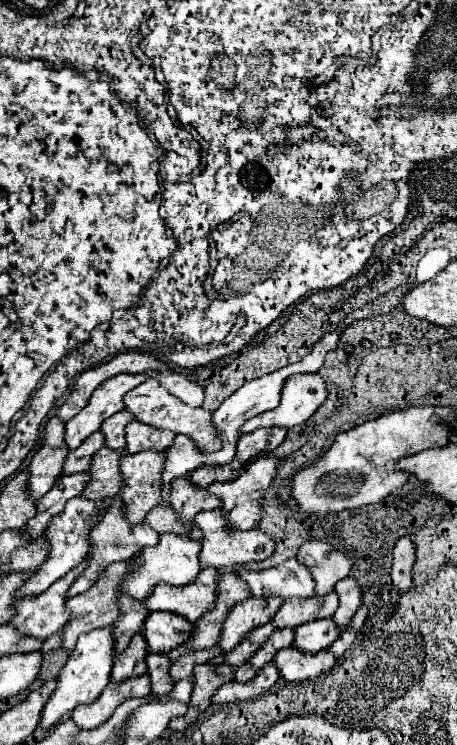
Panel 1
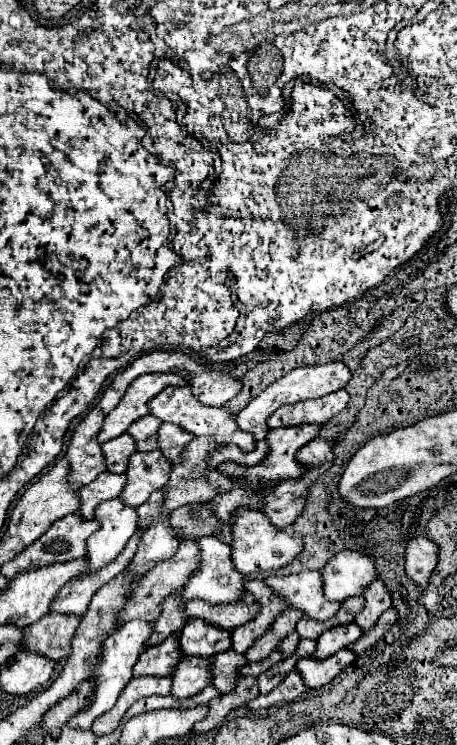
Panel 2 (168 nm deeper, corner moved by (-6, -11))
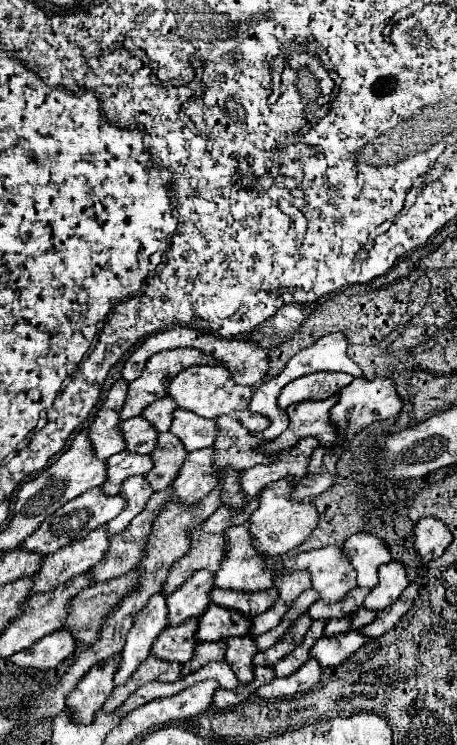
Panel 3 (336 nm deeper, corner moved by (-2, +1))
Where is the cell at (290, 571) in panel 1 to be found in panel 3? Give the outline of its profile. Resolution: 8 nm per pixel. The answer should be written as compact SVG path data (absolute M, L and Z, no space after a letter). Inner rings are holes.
M325 546L305 554L297 554L283 562L285 570L309 570L313 580L313 590L321 594L321 600L337 602L343 600L347 592L357 588L355 570L349 558L339 546Z

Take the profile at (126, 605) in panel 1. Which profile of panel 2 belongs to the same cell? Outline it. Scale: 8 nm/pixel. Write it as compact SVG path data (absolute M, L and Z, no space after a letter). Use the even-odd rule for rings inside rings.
M177 590L177 594L171 594L161 602L161 612L159 612L157 622L153 624L153 632L147 640L147 646L161 644L161 640L175 634L177 628L181 628L181 624L185 624L187 618L183 614L183 604L179 602L179 598L181 598L179 594L181 594L181 590Z

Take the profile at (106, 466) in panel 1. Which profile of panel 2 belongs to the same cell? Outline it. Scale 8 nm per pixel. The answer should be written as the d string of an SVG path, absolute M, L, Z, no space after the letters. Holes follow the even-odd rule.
M137 452L129 458L127 464L127 484L123 492L117 496L125 506L143 504L151 492L163 488L169 480L171 464L163 460L161 452Z

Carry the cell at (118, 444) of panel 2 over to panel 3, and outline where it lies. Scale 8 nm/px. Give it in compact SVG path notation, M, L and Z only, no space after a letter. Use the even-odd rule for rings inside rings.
M143 416L125 420L121 424L121 430L123 430L125 442L127 442L127 450L137 452L137 454L151 454L155 450L159 432Z

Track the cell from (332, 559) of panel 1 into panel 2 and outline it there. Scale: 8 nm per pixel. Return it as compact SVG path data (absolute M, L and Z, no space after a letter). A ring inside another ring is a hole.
M337 552L321 570L325 598L343 602L349 596L361 596L363 588L369 586L377 576L373 562L365 554Z

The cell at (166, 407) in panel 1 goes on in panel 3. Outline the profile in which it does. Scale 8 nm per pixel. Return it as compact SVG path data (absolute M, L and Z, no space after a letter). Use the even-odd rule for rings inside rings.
M221 364L215 366L193 366L183 372L179 372L173 382L169 384L169 396L177 400L177 406L191 410L203 418L219 418L221 414L235 412L237 416L243 418L247 414L247 428L249 432L263 432L269 426L269 418L263 414L253 414L249 410L249 400L253 396L251 386L239 386L231 380L231 372L223 368Z

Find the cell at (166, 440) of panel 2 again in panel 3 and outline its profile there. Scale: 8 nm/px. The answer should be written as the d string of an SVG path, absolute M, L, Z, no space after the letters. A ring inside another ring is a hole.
M177 408L173 414L171 432L185 444L187 452L207 448L217 438L217 422L197 416L195 412Z

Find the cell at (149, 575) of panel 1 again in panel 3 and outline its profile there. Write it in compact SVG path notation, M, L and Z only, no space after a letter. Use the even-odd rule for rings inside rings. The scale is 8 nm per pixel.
M249 524L227 530L227 554L221 568L215 574L217 588L229 590L269 590L273 588L275 572L267 572L267 556L253 548L253 536Z

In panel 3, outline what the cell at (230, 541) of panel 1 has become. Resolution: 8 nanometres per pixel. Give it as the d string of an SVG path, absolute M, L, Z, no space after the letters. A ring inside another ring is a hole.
M285 478L281 482L273 482L269 488L265 488L259 494L261 504L249 518L253 544L265 556L281 556L281 554L297 548L315 530L315 526L319 522L319 512L317 512L315 504L293 500L291 498L293 488L295 488L295 484L289 478Z

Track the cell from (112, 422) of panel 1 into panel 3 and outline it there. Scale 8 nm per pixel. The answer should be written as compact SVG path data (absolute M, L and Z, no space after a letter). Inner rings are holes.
M165 396L161 400L155 400L153 404L149 404L143 410L143 416L159 430L159 432L167 432L171 428L173 422L173 410L177 408L175 400L171 396Z

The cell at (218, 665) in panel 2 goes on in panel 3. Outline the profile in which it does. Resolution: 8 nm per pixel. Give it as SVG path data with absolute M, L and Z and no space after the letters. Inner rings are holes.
M237 636L237 638L229 638L225 642L227 642L225 662L233 668L233 672L237 674L241 684L251 684L251 680L253 680L251 660L259 652L257 644L255 644L255 638Z

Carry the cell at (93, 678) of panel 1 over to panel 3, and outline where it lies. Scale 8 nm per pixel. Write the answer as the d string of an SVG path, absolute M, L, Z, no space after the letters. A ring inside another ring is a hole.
M161 592L153 594L145 608L135 616L135 624L127 634L125 648L121 652L121 668L115 676L115 686L123 686L131 674L151 654L155 638L167 628L167 602Z

